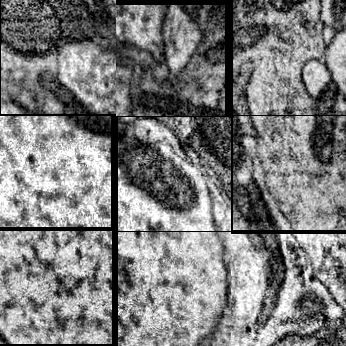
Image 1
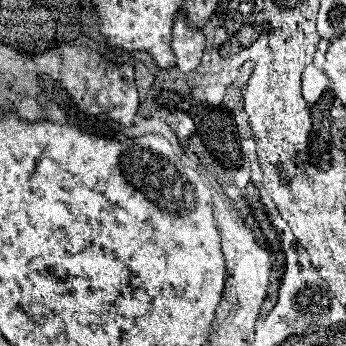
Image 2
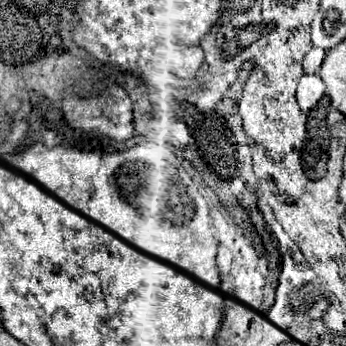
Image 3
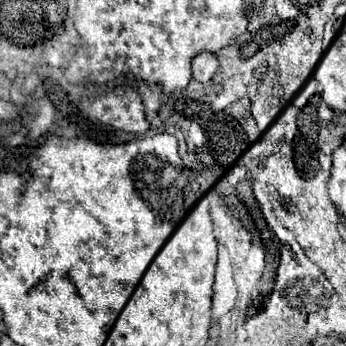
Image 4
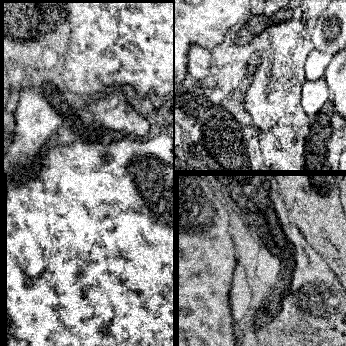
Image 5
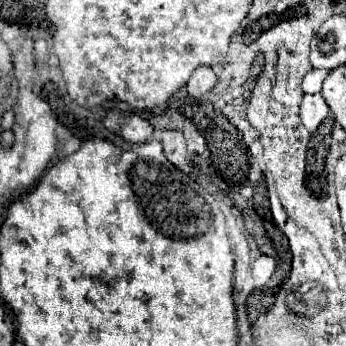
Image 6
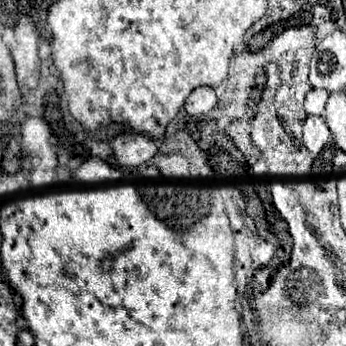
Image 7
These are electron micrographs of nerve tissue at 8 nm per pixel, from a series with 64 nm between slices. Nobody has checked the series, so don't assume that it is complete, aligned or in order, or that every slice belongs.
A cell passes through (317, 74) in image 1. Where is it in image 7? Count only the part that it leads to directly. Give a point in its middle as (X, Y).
(317, 134)

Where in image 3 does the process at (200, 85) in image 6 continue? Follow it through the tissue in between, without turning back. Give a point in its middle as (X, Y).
(188, 59)

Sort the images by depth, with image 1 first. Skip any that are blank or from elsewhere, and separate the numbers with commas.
1, 2, 3, 4, 5, 6, 7

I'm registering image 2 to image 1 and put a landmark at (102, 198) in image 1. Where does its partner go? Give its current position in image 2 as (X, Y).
(107, 202)

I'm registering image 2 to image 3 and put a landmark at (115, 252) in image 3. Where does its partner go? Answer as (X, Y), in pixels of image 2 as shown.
(110, 256)

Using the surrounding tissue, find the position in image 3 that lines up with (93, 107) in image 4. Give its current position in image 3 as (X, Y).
(79, 118)

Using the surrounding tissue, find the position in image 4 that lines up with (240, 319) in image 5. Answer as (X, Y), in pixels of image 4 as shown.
(226, 312)

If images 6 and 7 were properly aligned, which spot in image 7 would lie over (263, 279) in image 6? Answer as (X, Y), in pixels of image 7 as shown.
(262, 263)

